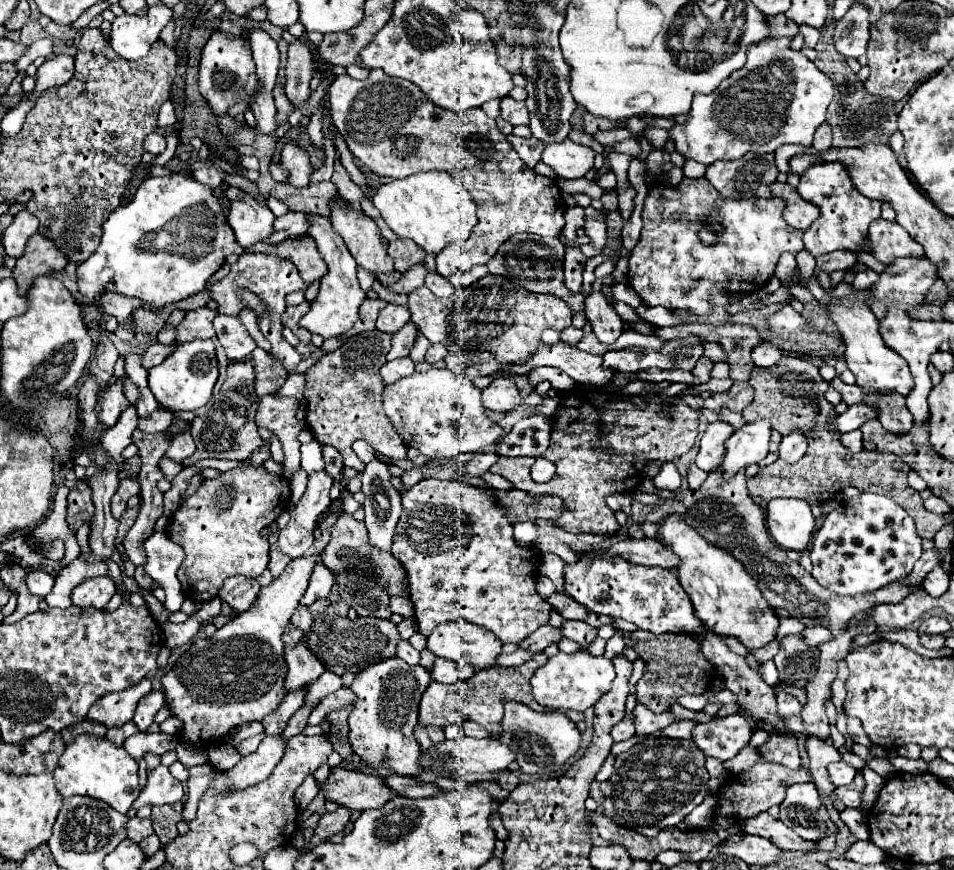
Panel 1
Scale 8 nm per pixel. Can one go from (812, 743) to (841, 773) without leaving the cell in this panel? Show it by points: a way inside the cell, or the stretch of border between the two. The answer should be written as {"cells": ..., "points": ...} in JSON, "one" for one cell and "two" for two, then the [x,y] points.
{"cells":"two","points":[[836,787],[833,786],[833,783],[830,781],[828,767],[829,764],[832,764],[833,762],[838,762],[842,759]]}

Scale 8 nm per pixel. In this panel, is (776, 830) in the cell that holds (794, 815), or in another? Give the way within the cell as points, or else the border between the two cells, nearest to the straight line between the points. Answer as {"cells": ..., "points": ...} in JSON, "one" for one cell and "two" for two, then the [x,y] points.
{"cells":"two","points":[[779,819],[781,819],[785,826],[793,830],[798,837],[816,843]]}

